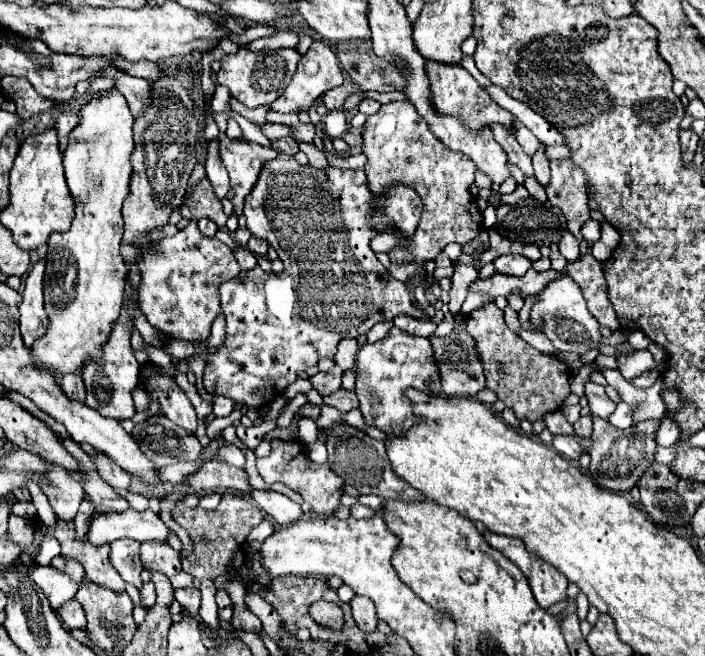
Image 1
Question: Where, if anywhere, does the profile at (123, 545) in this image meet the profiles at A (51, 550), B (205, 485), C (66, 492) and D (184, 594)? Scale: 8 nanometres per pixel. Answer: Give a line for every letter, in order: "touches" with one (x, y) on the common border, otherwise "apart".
A: apart
B: apart
C: apart
D: apart

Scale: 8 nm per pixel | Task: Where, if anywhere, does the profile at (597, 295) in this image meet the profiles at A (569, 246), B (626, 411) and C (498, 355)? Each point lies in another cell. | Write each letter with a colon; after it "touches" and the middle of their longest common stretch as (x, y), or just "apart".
A: touches (576, 260)
B: apart
C: apart

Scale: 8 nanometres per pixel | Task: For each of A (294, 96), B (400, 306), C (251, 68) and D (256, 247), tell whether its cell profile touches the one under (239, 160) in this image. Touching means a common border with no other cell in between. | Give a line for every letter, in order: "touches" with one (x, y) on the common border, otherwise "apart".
A: apart
B: touches (256, 182)
C: apart
D: apart

